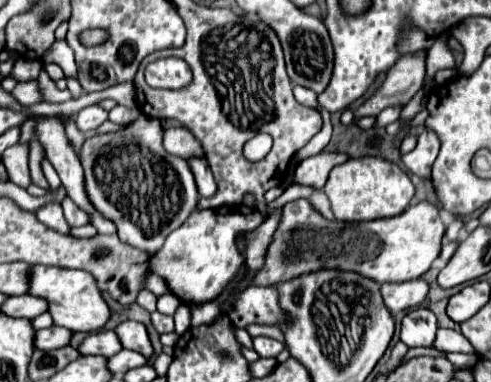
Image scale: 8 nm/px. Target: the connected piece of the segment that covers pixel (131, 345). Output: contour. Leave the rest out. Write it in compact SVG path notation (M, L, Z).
M124 321L124 323L120 323L116 327L116 333L122 339L124 349L132 349L132 351L142 353L144 357L152 357L154 349L152 349L148 331L146 331L146 327L142 323L138 323L138 321Z

